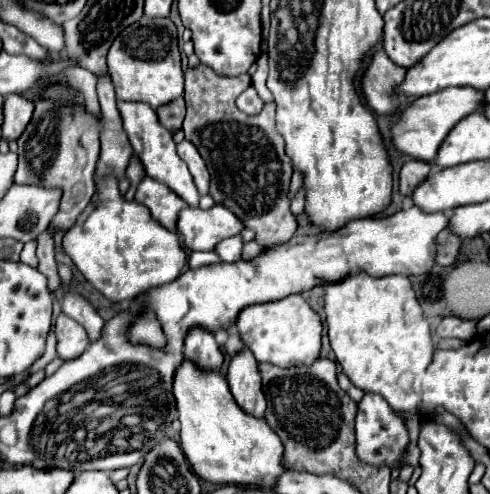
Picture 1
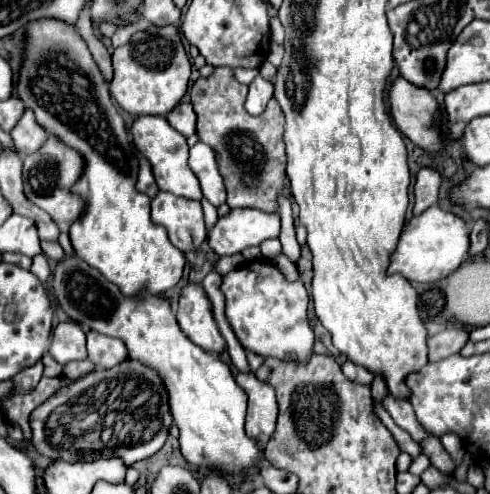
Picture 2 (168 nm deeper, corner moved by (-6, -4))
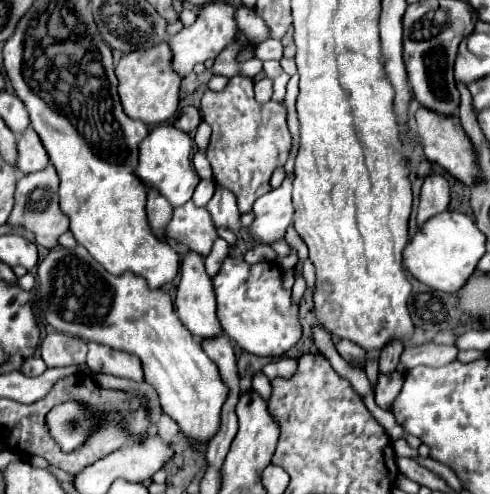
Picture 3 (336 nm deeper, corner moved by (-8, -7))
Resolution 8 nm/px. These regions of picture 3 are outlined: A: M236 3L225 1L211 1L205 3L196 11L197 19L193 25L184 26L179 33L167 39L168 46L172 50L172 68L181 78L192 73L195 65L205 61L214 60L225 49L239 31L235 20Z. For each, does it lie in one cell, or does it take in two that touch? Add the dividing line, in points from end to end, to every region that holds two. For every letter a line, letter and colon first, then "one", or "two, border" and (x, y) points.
A: one

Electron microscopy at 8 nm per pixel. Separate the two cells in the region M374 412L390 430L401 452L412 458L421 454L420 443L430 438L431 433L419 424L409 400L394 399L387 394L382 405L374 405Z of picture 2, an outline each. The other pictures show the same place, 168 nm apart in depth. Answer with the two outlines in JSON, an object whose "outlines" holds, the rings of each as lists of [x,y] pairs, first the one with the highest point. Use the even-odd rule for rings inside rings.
{"outlines":[[[[390,394],[383,400],[383,408],[392,416],[392,420],[405,430],[411,438],[421,443],[426,438],[430,438],[431,433],[422,427],[416,418],[414,407],[409,400],[394,399]]],[[[383,404],[374,405],[374,412],[376,412],[376,416],[382,420],[382,424],[390,430],[390,433],[394,436],[394,440],[396,440],[401,452],[409,454],[412,458],[421,454],[421,444],[414,441],[411,438],[412,436],[405,430],[402,430],[400,426],[397,426],[394,420],[392,420],[392,416],[383,408]]]]}

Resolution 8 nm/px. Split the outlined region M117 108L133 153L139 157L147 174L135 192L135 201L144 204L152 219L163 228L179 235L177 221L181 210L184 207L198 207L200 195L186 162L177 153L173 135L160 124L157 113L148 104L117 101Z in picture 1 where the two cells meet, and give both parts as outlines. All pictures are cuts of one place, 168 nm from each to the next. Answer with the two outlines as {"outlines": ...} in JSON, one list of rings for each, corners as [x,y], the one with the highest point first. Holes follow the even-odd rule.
{"outlines":[[[[117,101],[117,108],[133,153],[139,157],[148,177],[170,188],[172,192],[185,200],[189,207],[198,207],[200,195],[192,174],[190,174],[186,162],[177,153],[177,145],[174,143],[173,135],[160,124],[153,108],[143,102],[124,101]]],[[[147,175],[140,182],[137,192],[135,192],[135,201],[144,204],[144,207],[148,208],[152,219],[160,223],[163,228],[179,235],[178,217],[181,210],[184,207],[189,207],[189,205],[180,196],[172,192],[170,188]]]]}

